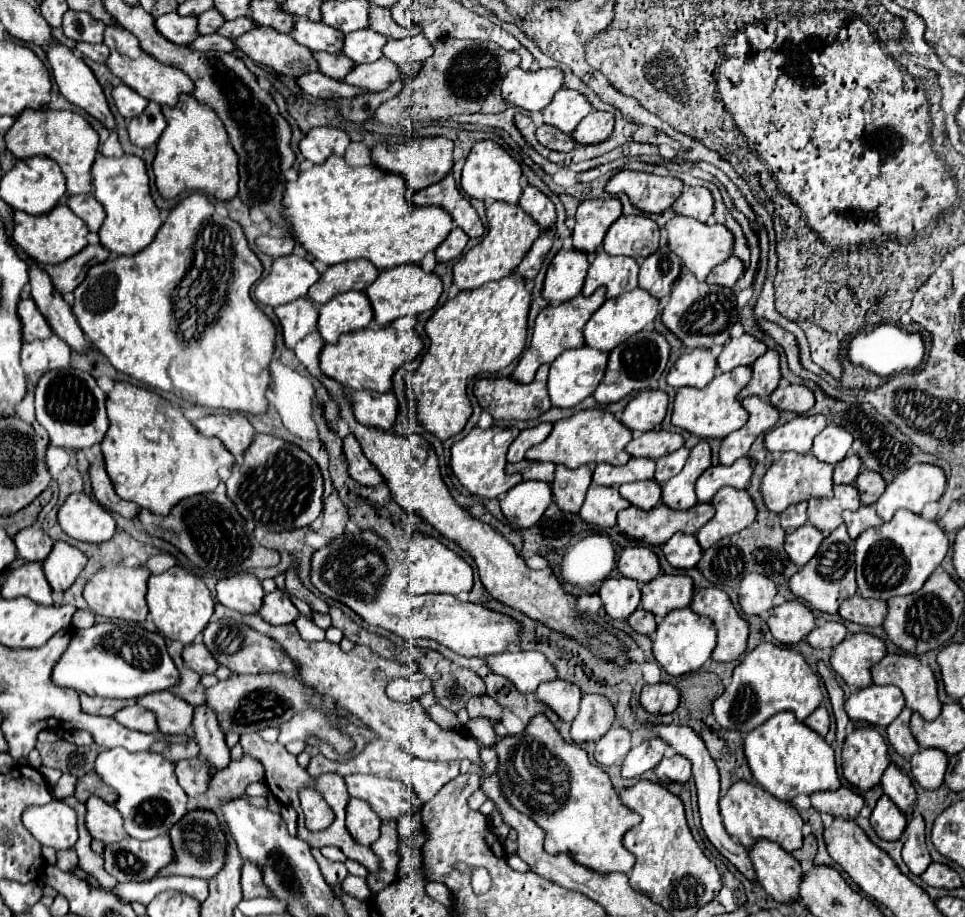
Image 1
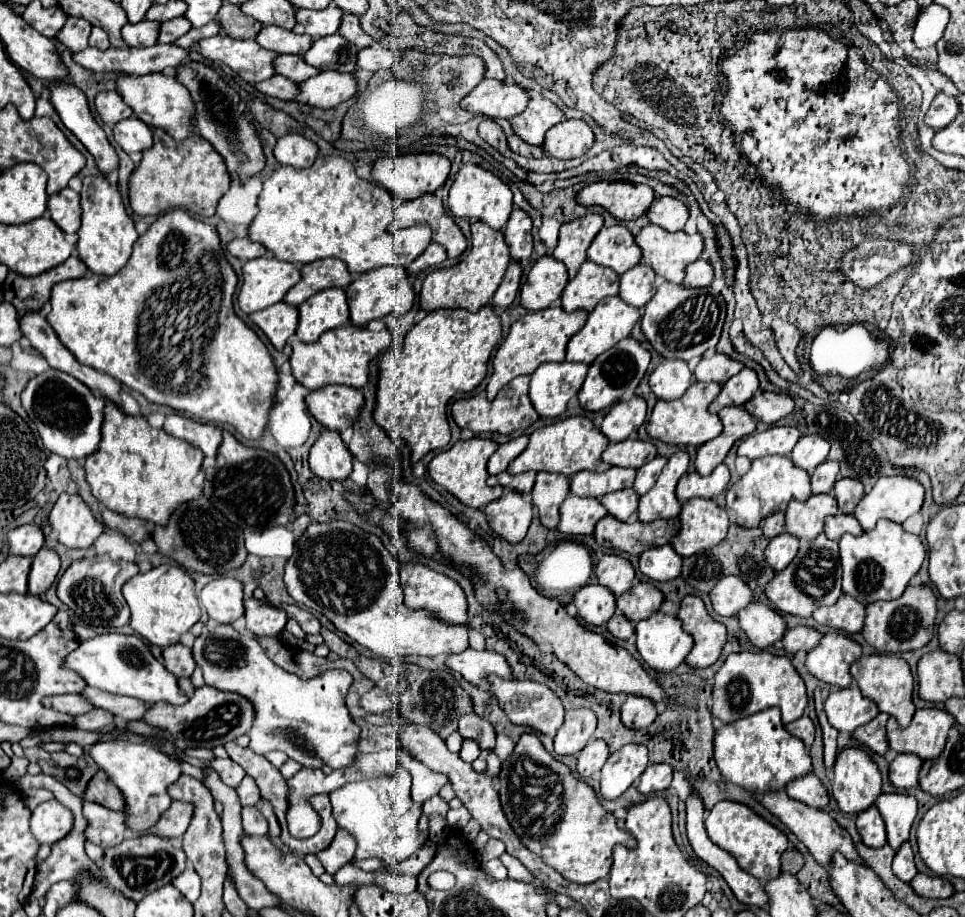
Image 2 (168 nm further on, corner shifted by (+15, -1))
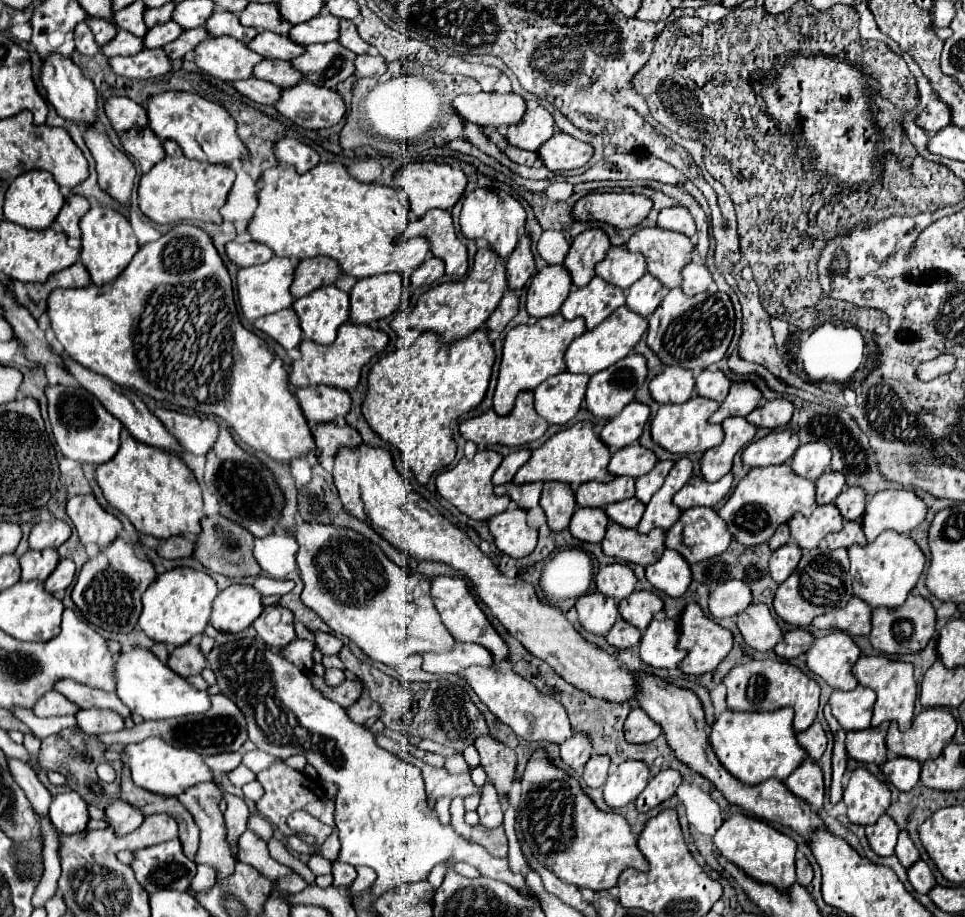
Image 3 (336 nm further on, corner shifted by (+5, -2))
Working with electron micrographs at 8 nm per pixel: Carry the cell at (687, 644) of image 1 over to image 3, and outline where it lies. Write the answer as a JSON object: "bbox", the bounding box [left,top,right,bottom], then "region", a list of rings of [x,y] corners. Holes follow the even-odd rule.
{"bbox":[639,618,687,668],"region":[[[671,618],[653,620],[639,644],[641,660],[653,668],[677,668],[687,656],[687,650],[677,648],[679,624]]]}

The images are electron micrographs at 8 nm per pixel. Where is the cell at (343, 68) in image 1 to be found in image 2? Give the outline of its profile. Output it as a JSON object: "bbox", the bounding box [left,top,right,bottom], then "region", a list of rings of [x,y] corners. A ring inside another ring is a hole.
{"bbox":[273,55,319,83],"region":[[[279,55],[273,61],[273,67],[277,75],[287,77],[289,81],[295,81],[295,83],[305,81],[307,77],[313,77],[319,73],[319,69],[313,69],[303,61],[303,57],[297,57],[297,55]]]}

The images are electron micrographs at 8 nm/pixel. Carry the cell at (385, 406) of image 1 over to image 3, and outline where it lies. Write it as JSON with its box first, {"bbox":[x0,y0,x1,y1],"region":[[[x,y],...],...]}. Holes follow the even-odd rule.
{"bbox":[295,386,351,422],"region":[[[309,386],[295,392],[305,418],[317,422],[337,422],[351,412],[349,392],[335,386]]]}

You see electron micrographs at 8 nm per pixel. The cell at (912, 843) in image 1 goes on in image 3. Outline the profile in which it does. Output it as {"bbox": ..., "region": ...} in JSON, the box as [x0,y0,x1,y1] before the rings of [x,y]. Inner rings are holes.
{"bbox":[909,860,935,894],"region":[[[917,860],[909,870],[909,882],[915,890],[919,890],[919,894],[927,894],[931,890],[931,886],[935,886],[935,878],[931,874],[931,868],[923,862],[923,860]]]}

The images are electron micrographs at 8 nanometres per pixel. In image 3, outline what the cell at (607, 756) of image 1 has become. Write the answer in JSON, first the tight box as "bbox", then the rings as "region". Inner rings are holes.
{"bbox":[583,754,611,788],"region":[[[603,754],[591,756],[589,762],[585,764],[585,772],[583,772],[583,780],[587,782],[587,786],[591,786],[591,788],[603,786],[607,780],[607,774],[609,774],[609,766],[611,766],[609,756],[603,756]]]}

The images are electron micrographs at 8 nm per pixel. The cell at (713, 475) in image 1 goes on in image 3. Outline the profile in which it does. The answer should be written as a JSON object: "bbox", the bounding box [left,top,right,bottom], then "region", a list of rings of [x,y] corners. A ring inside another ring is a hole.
{"bbox":[673,472,733,510],"region":[[[733,472],[725,474],[717,482],[707,482],[703,476],[693,476],[675,496],[673,502],[681,510],[693,508],[693,506],[717,506],[733,484]]]}

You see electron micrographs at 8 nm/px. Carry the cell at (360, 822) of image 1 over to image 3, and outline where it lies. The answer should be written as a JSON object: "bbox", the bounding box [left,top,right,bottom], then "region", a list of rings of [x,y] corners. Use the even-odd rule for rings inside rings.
{"bbox":[333,860,357,886],"region":[[[335,860],[333,862],[333,878],[335,878],[335,886],[347,886],[357,878],[357,870],[351,864]]]}

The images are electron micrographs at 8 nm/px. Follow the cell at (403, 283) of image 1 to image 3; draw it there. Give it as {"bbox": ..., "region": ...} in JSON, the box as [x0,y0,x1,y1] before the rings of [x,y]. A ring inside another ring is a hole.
{"bbox":[351,272,403,324],"region":[[[397,272],[361,278],[351,296],[351,322],[369,324],[393,314],[403,296],[403,276]]]}

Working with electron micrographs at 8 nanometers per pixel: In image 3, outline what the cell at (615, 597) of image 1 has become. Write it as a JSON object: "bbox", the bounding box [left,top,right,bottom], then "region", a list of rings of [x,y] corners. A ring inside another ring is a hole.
{"bbox":[575,592,619,636],"region":[[[601,592],[583,594],[581,598],[577,598],[575,608],[579,612],[579,622],[583,624],[583,628],[599,636],[605,636],[613,628],[619,616],[617,600]]]}

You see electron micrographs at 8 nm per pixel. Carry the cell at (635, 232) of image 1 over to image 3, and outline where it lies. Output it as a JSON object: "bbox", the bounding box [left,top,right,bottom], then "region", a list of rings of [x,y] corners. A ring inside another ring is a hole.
{"bbox":[595,246,647,290],"region":[[[611,246],[605,258],[595,266],[595,272],[607,282],[627,290],[647,272],[645,256],[641,252],[629,252],[627,246]]]}

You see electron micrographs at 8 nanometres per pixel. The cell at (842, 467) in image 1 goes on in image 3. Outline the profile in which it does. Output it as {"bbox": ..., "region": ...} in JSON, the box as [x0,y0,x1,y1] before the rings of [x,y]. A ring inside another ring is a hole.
{"bbox":[815,472,845,504],"region":[[[827,472],[815,480],[815,486],[817,486],[817,504],[827,504],[841,494],[841,490],[845,488],[845,478],[839,472]]]}

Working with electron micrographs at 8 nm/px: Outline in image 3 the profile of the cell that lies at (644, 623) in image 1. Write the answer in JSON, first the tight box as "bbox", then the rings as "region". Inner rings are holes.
{"bbox":[605,618,641,648],"region":[[[617,618],[615,626],[609,630],[609,634],[605,638],[615,648],[631,648],[631,646],[639,644],[641,632],[635,626],[631,626],[629,622],[625,622],[623,618]]]}

